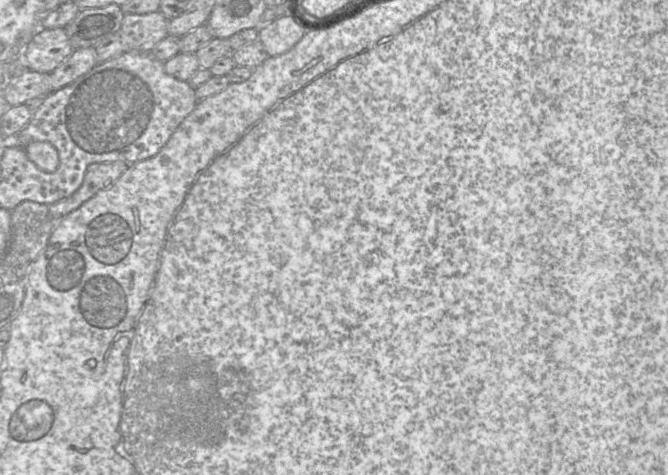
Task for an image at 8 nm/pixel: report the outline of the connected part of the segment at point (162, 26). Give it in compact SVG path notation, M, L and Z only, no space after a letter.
M160 11L147 14L125 14L119 31L123 37L125 51L150 52L158 42L168 36L169 20Z

